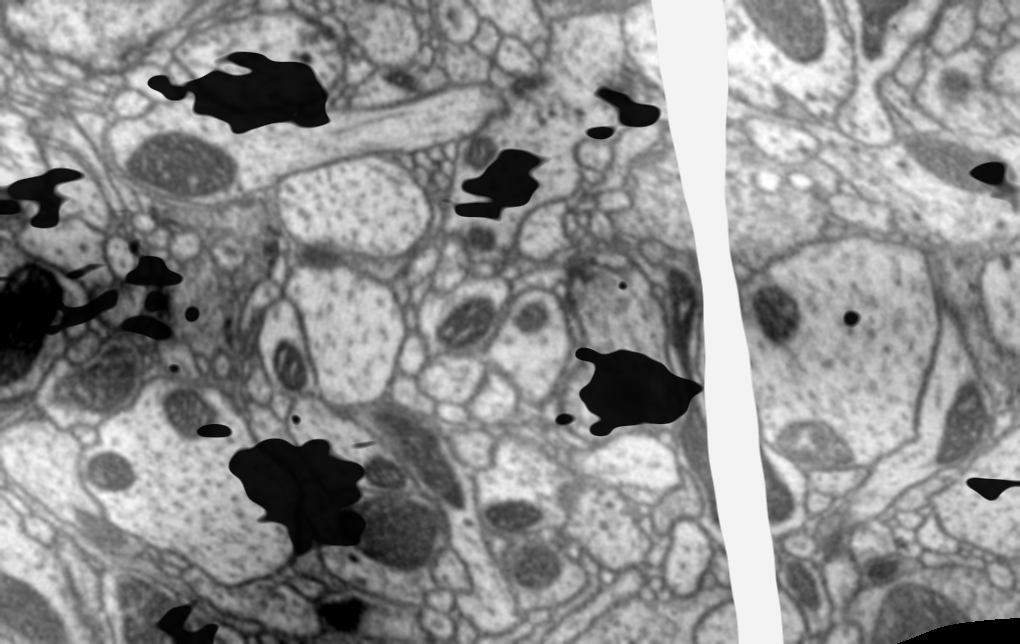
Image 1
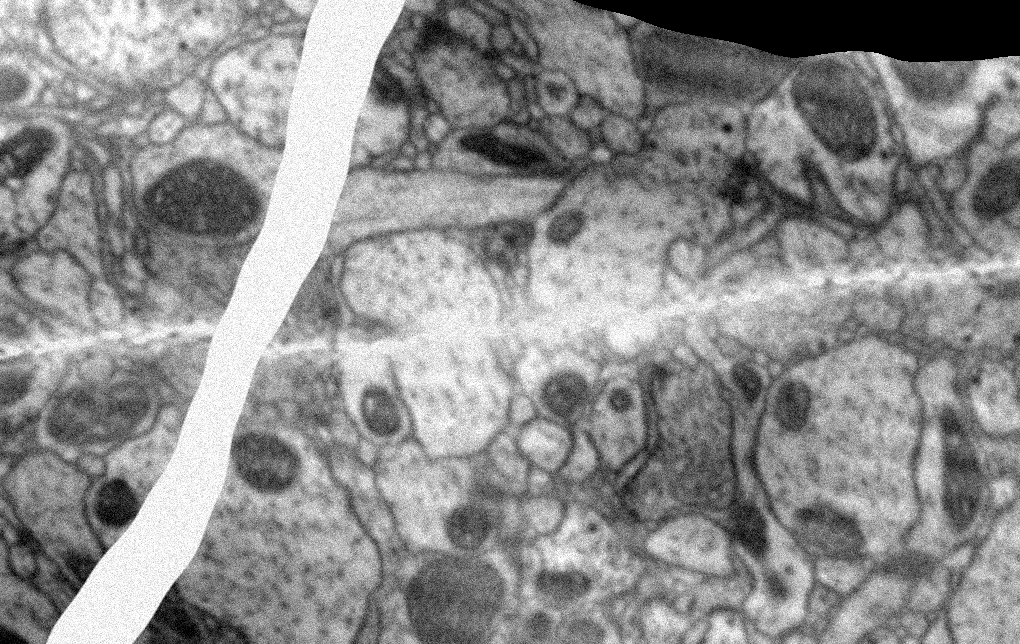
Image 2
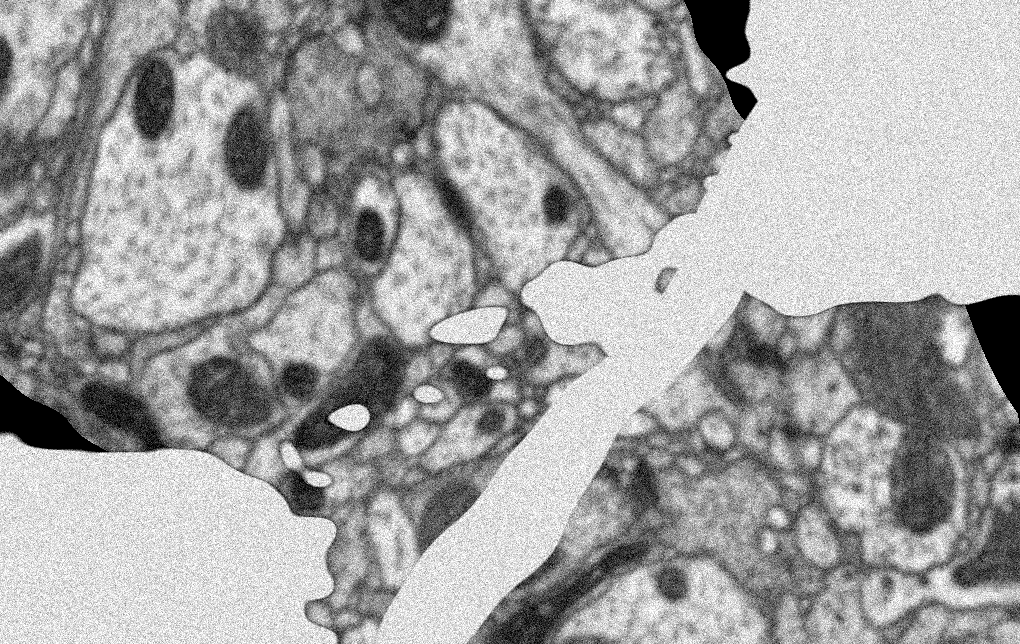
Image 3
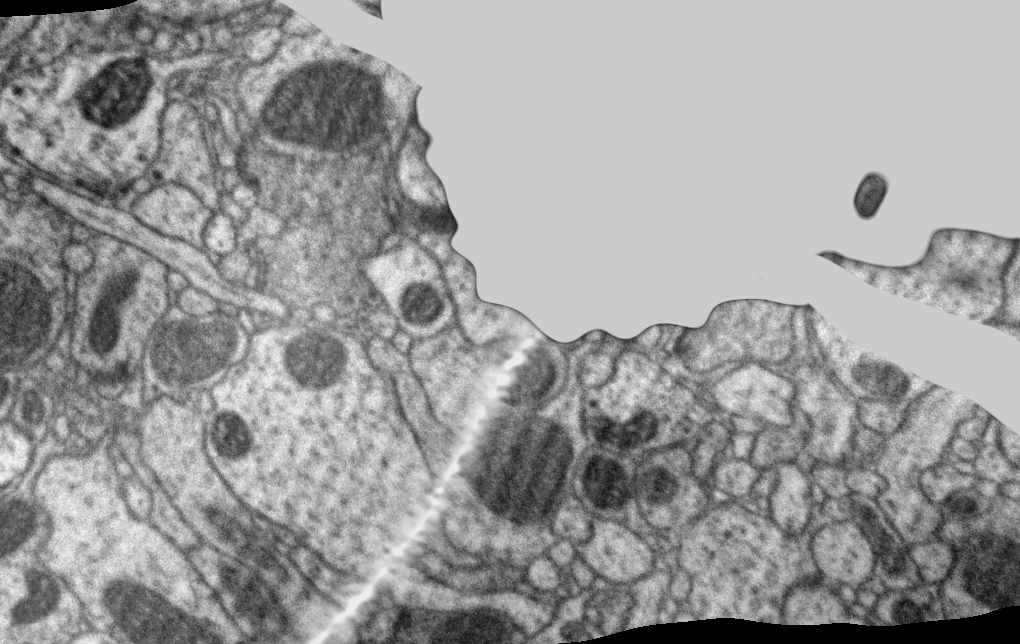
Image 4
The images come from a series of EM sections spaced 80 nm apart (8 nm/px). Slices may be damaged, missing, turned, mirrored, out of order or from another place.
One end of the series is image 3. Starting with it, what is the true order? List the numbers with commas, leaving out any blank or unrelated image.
3, 1, 2, 4

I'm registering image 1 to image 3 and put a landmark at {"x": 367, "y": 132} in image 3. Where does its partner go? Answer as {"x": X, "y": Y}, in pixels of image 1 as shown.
{"x": 247, "y": 283}

